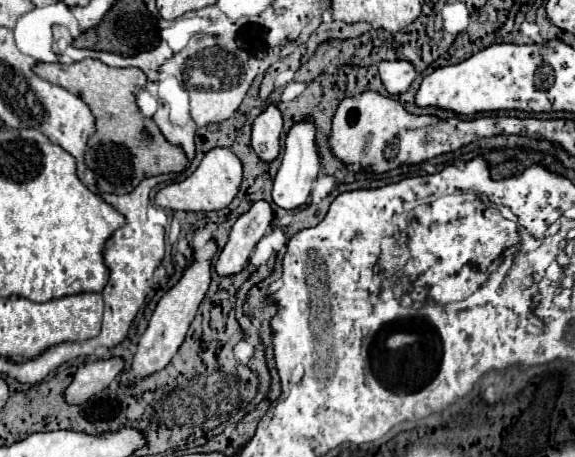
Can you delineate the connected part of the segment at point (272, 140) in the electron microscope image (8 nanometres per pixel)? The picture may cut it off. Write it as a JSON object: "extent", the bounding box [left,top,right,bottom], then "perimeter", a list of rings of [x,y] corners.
{"extent":[251,104,283,164],"perimeter":[[[275,104],[267,106],[263,114],[253,122],[253,138],[251,138],[253,150],[267,164],[273,162],[279,154],[281,130],[283,130],[283,120]]]}

